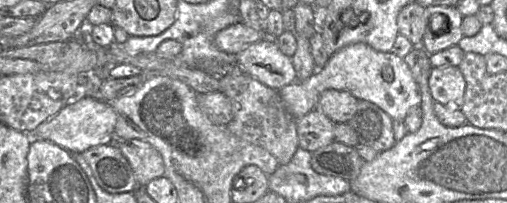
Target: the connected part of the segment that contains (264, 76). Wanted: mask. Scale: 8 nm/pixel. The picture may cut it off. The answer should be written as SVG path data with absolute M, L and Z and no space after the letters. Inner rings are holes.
M269 37L237 53L236 63L243 73L275 90L296 81L292 59L283 54L275 40Z

